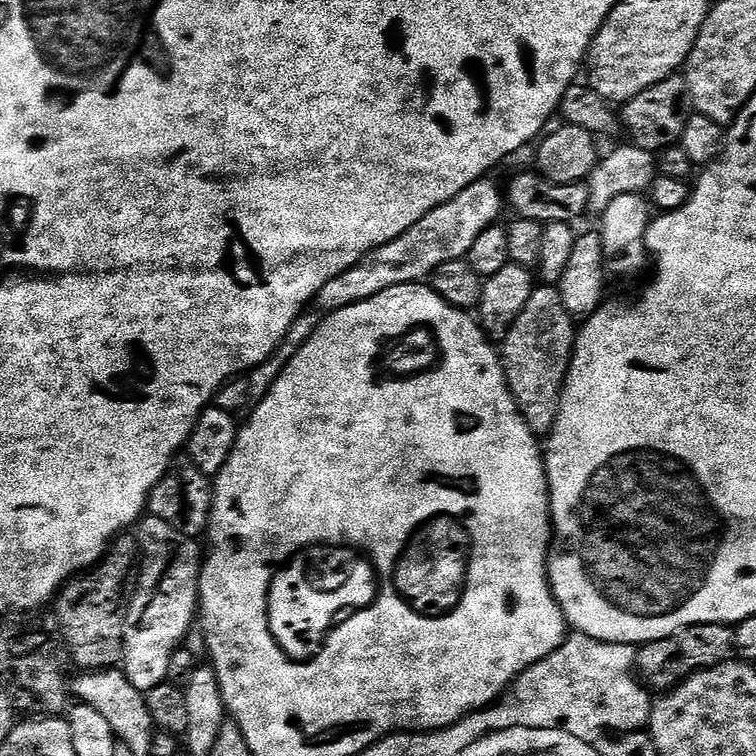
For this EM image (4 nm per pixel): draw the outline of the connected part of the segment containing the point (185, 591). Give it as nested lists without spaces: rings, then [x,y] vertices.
[[[178,530],[168,532],[180,548],[176,548],[176,564],[172,564],[172,572],[168,572],[168,580],[164,580],[164,588],[160,588],[160,596],[152,600],[152,608],[148,608],[148,616],[144,616],[144,624],[140,624],[140,632],[136,636],[124,636],[124,655],[122,671],[128,681],[139,692],[147,693],[154,686],[165,683],[169,679],[168,671],[172,668],[172,655],[180,648],[180,643],[188,636],[188,631],[198,620],[200,602],[200,573],[204,571],[205,557],[202,555],[202,544],[199,539],[184,536]]]

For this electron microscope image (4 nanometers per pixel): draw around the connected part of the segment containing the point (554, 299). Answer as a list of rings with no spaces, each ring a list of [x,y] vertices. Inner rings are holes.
[[[540,286],[533,291],[530,302],[502,342],[500,353],[508,386],[525,420],[538,436],[549,435],[557,418],[564,380],[578,335],[574,324],[574,318],[565,310],[559,289]]]

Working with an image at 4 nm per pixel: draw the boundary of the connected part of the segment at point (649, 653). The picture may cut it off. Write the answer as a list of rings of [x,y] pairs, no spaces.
[[[695,624],[667,636],[664,640],[643,645],[636,653],[636,672],[649,689],[657,688],[657,693],[663,694],[669,688],[681,684],[687,676],[699,672],[701,668],[713,668],[715,664],[729,659],[733,648],[734,632],[729,625]]]

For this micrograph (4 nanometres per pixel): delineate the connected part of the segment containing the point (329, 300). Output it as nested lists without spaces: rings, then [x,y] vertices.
[[[492,178],[466,186],[462,194],[430,210],[430,214],[426,214],[422,222],[410,226],[406,234],[394,238],[394,242],[386,242],[374,252],[368,252],[358,263],[350,266],[350,270],[338,274],[338,278],[330,278],[330,282],[326,282],[326,286],[322,286],[322,290],[317,294],[315,307],[324,314],[337,312],[346,306],[366,302],[374,298],[374,294],[390,290],[390,286],[427,281],[438,266],[465,259],[478,234],[482,234],[482,230],[493,227],[499,221],[496,219],[503,208],[506,208],[505,193],[501,185],[499,188]]]

